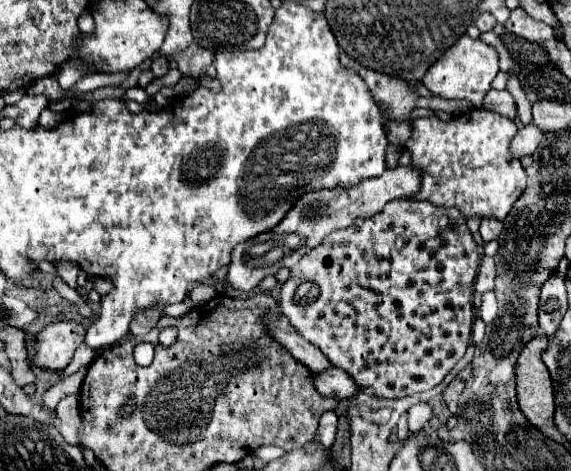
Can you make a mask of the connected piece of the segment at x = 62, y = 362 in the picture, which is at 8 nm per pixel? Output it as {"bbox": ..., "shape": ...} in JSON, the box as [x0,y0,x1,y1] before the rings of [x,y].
{"bbox":[32,321,86,371],"shape":[[[58,321],[38,333],[38,353],[32,363],[50,371],[64,369],[78,345],[84,341],[86,327],[80,321]]]}

